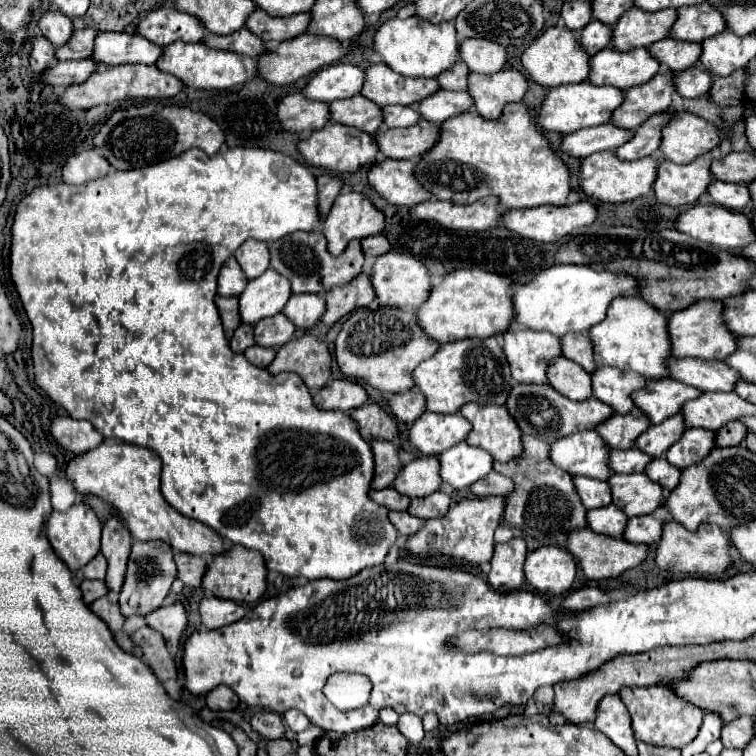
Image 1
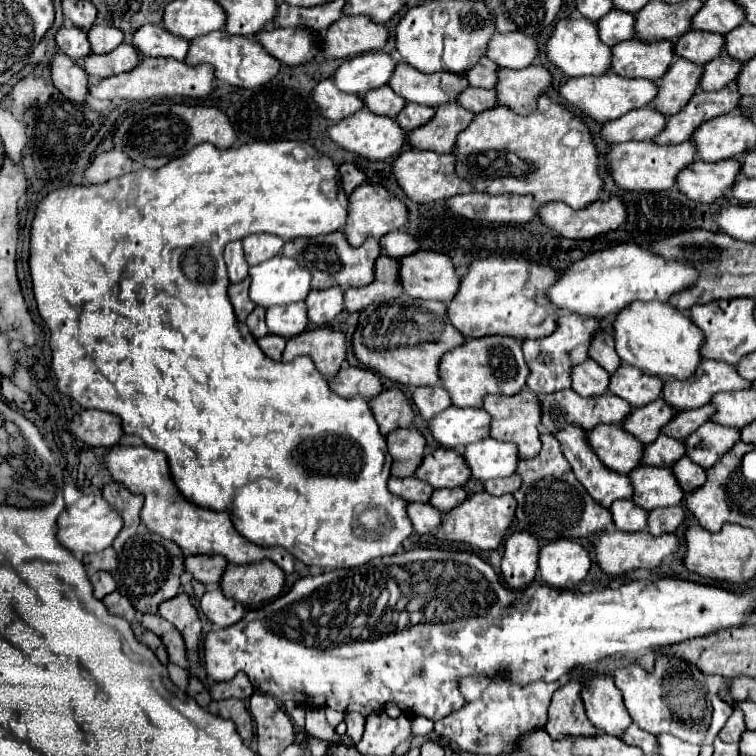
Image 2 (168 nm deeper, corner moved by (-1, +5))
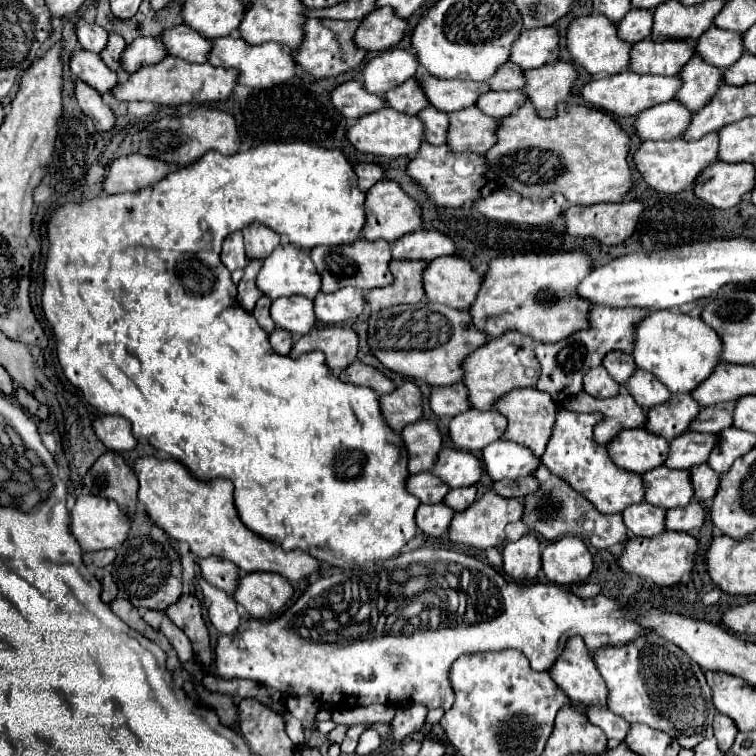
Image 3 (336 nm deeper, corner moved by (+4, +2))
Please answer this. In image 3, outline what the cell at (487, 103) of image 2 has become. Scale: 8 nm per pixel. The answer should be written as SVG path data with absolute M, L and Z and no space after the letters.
M487 91L477 99L477 107L495 119L507 117L509 113L517 111L521 103L525 103L525 95L523 91Z

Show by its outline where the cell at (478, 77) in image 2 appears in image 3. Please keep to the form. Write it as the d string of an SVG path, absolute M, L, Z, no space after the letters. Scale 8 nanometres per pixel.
M505 63L501 65L493 77L487 79L487 85L493 89L493 91L511 91L511 89L521 89L525 85L525 79L523 79L523 71L517 69L517 65L513 63Z

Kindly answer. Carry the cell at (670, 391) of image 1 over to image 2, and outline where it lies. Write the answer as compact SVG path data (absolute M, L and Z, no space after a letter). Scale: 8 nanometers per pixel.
M704 360L690 380L666 382L662 396L674 408L690 410L708 404L712 396L718 392L744 390L744 388L752 388L752 382L744 380L738 374L736 366L730 366L726 362Z

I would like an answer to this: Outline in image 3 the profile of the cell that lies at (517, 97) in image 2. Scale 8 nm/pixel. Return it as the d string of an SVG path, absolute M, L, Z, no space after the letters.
M557 61L555 65L547 63L543 67L525 71L523 75L527 79L523 93L533 103L539 117L553 117L555 105L567 101L571 85L577 77L573 65L561 61Z

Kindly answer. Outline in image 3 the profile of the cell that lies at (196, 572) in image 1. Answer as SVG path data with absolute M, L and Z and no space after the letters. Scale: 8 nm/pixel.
M207 557L207 559L197 559L197 565L201 569L201 577L211 583L217 589L223 589L225 593L233 593L237 585L237 575L241 573L237 565L233 565L227 559L219 557Z

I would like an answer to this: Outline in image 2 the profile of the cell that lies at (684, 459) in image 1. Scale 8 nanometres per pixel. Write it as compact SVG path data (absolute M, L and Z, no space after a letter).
M706 422L686 438L686 450L692 462L698 462L702 468L708 470L738 440L740 440L738 428L726 428L716 422Z

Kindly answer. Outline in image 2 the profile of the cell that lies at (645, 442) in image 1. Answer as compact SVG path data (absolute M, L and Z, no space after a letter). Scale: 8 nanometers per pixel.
M706 404L702 408L694 408L694 410L682 410L674 422L670 422L668 426L662 428L662 434L666 436L672 436L672 438L680 438L680 440L686 440L694 430L698 430L698 426L706 424L708 420L712 420L714 416L714 406L712 404Z

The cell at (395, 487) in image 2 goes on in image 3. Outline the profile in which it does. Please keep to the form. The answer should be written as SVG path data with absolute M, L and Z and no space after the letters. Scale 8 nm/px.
M425 471L407 477L407 491L415 495L421 503L441 503L449 487L441 479L433 477L433 473Z

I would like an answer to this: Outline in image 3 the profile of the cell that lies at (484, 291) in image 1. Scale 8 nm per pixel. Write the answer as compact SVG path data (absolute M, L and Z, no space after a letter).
M525 253L491 259L481 289L469 307L475 329L489 337L497 337L505 331L519 331L537 343L555 343L577 329L585 329L585 313L589 305L579 297L573 297L573 289L591 267L591 259L583 253Z

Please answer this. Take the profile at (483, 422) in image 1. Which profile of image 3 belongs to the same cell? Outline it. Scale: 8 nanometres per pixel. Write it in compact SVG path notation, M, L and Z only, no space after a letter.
M533 387L513 389L513 391L505 393L503 397L499 397L495 401L493 409L497 409L507 419L507 429L505 429L503 439L527 445L533 451L533 455L541 457L541 453L545 451L547 441L551 437L551 427L553 427L555 413L557 413L557 407L555 407L553 399L547 393L541 393L541 391L533 389Z

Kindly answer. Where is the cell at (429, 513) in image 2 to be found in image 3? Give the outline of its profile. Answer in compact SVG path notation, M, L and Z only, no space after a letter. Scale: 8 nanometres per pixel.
M439 503L439 505L419 505L417 513L415 513L415 521L417 527L429 535L429 537L441 537L447 529L449 529L449 521L453 519L453 509L449 509L447 505Z

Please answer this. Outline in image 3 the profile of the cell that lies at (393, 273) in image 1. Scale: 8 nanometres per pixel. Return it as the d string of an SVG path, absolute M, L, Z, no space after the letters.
M437 257L423 271L427 299L453 309L469 309L479 287L481 275L459 257Z

